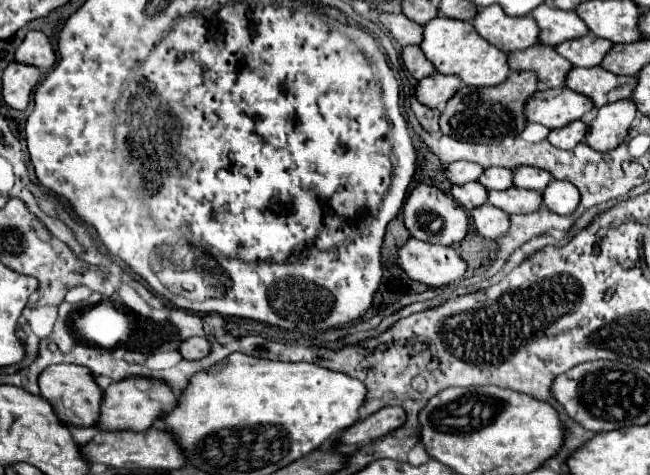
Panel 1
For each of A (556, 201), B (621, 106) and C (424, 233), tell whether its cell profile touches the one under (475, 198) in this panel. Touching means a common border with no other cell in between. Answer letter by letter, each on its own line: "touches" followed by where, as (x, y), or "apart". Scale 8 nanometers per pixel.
A: apart
B: apart
C: touches (458, 203)

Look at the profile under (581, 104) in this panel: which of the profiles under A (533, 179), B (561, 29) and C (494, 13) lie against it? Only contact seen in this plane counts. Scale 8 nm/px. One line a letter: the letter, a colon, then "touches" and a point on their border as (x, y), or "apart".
A: apart
B: apart
C: apart

